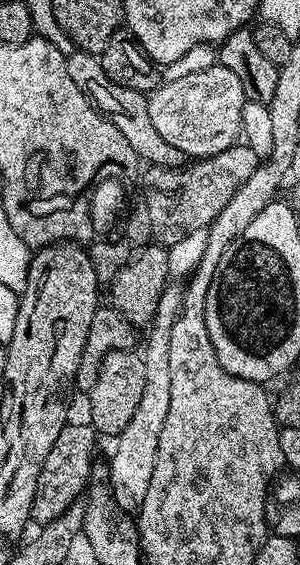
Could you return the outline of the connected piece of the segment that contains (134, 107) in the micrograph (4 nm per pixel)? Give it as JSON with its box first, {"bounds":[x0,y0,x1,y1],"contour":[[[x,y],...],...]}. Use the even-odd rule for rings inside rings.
{"bounds":[66,51,184,167],"contour":[[[76,51],[66,54],[66,59],[69,79],[73,79],[73,83],[77,83],[77,87],[81,87],[81,91],[91,100],[91,104],[103,116],[110,117],[112,123],[117,127],[117,131],[121,131],[121,135],[125,135],[125,139],[129,139],[129,147],[133,147],[140,162],[146,163],[148,166],[165,165],[168,167],[179,167],[184,164],[183,153],[177,151],[175,147],[169,147],[169,143],[165,143],[161,139],[161,135],[157,135],[157,131],[154,130],[153,123],[149,120],[149,107],[144,94],[133,91],[129,87],[121,87],[105,77],[99,58],[94,53]]]}

